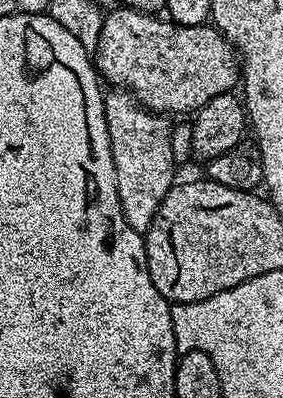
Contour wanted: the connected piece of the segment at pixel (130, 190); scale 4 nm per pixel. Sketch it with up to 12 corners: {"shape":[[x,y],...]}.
{"shape":[[104,96],[120,206],[145,234],[176,183],[171,121]]}

